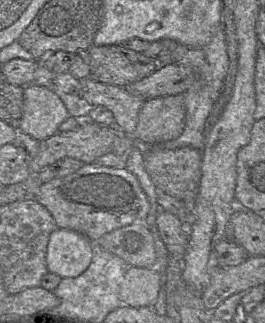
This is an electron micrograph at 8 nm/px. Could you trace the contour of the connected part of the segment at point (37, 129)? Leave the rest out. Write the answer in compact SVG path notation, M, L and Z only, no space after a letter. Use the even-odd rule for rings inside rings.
M24 87L23 115L19 130L38 141L58 132L60 124L69 117L59 96L48 87Z

